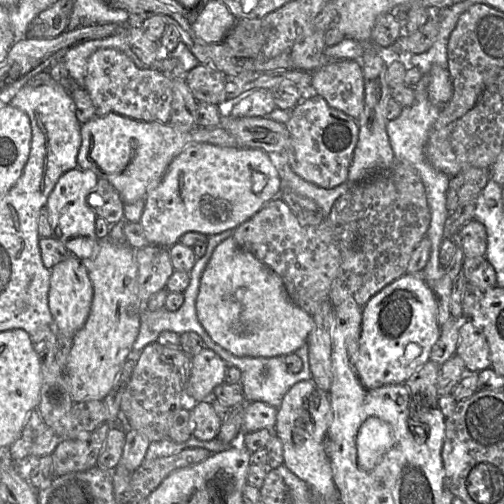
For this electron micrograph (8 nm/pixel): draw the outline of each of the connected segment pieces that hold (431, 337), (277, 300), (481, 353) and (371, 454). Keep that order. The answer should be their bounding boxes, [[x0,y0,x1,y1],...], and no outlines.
[[356,273,441,389],[196,237,314,357],[456,319,491,373],[356,417,393,471]]

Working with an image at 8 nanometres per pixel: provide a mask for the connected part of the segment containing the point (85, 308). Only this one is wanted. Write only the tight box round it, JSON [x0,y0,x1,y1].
[48,255,93,336]

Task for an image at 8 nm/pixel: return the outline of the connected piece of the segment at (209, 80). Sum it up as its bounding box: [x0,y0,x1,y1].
[184,64,226,105]

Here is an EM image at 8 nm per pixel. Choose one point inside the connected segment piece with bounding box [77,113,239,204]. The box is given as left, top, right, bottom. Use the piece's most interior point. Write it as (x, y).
(133, 155)

